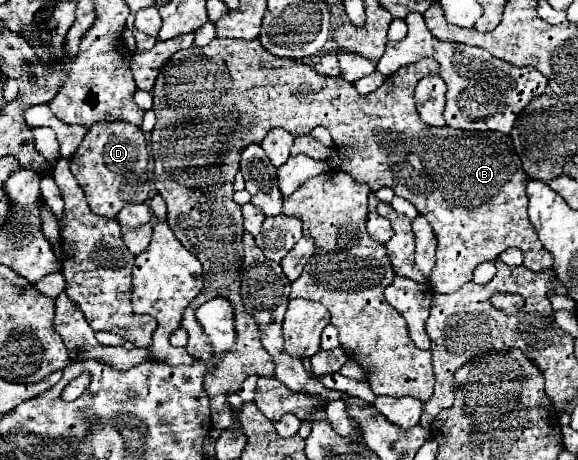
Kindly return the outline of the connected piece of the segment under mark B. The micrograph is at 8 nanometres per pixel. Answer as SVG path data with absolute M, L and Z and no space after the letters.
M213 38L207 46L197 46L197 56L171 56L163 64L153 94L153 112L157 124L151 132L151 152L155 160L153 182L157 192L167 202L167 224L181 240L181 244L195 254L203 264L203 290L193 298L185 308L181 326L189 334L185 350L193 358L209 358L209 344L195 320L195 310L207 298L223 296L231 303L234 310L237 342L233 350L215 366L205 378L205 390L211 400L211 422L215 430L227 430L235 418L233 408L229 406L229 394L237 392L241 382L251 374L273 376L273 360L267 350L261 346L259 330L251 314L247 314L239 296L241 282L241 238L243 238L243 218L241 206L233 202L233 178L239 170L241 152L251 142L261 142L269 128L281 126L293 136L309 134L315 126L323 126L331 132L335 150L339 154L337 170L349 174L355 182L367 184L371 192L377 192L383 186L389 186L397 196L409 200L421 216L433 226L437 236L437 264L431 274L431 288L439 294L453 294L465 282L471 280L473 270L479 262L495 260L507 248L519 248L525 256L525 268L541 272L551 268L553 256L537 238L535 228L527 218L527 194L525 182L527 174L521 168L517 152L509 136L501 132L475 132L475 130L455 130L449 126L427 126L421 122L413 102L415 82L425 74L437 74L437 62L423 58L413 66L403 66L395 74L385 78L385 84L371 94L359 94L353 82L343 78L323 76L313 70L313 66L303 64L293 58L277 58L267 48L261 46L257 38L253 40L233 40L233 38Z

